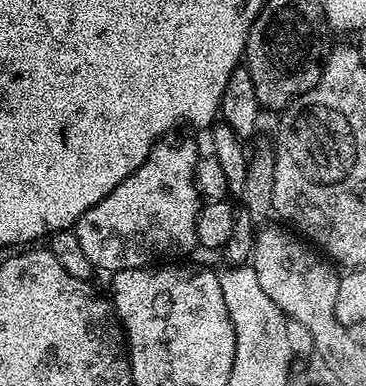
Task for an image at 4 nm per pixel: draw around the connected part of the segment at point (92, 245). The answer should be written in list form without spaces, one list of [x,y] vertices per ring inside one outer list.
[[[181,140],[181,150],[160,149],[154,146],[147,156],[149,166],[140,166],[116,186],[99,204],[87,208],[79,216],[75,233],[84,256],[98,271],[116,272],[123,269],[152,267],[162,260],[177,260],[180,254],[189,254],[198,249],[195,224],[203,205],[197,184],[199,153],[191,140]]]

